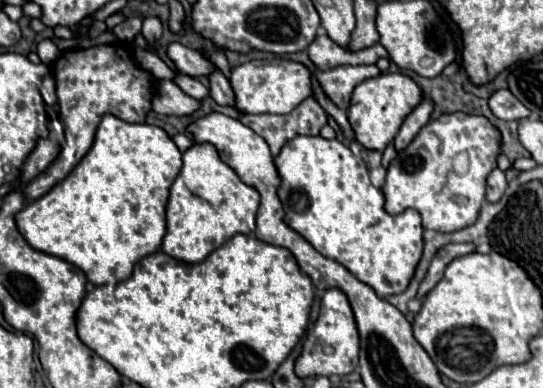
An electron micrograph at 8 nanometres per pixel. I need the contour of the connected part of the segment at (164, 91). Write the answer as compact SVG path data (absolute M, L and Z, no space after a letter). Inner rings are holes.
M158 81L158 93L154 97L154 113L186 117L200 109L200 101L186 95L174 81Z

